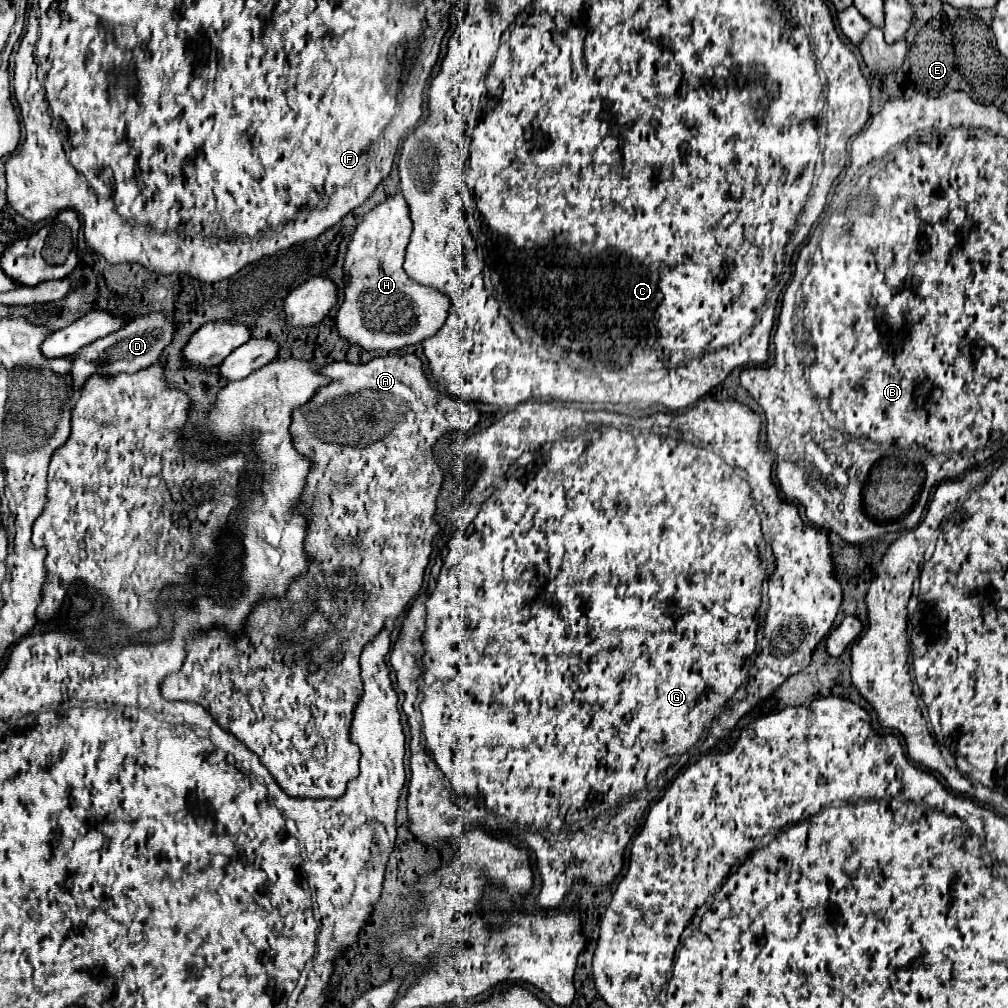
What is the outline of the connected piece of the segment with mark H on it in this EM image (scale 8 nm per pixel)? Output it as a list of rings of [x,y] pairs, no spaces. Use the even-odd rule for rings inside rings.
[[[401,194],[381,202],[357,226],[345,258],[345,302],[337,310],[339,334],[365,350],[397,350],[423,342],[443,326],[449,300],[441,292],[417,284],[403,270],[405,248],[411,236],[409,208]]]

